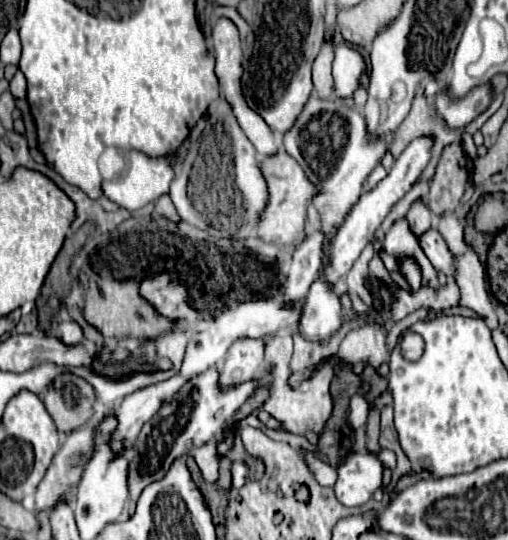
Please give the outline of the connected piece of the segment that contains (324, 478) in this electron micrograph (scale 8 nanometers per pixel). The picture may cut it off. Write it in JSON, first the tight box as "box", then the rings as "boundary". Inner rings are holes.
{"box":[301,451,337,487],"boundary":[[[301,451],[301,455],[305,457],[309,469],[315,473],[319,485],[323,485],[323,487],[333,487],[333,485],[335,485],[335,481],[337,481],[337,471],[335,471],[329,463],[317,459],[313,453],[307,453],[307,451]]]}

